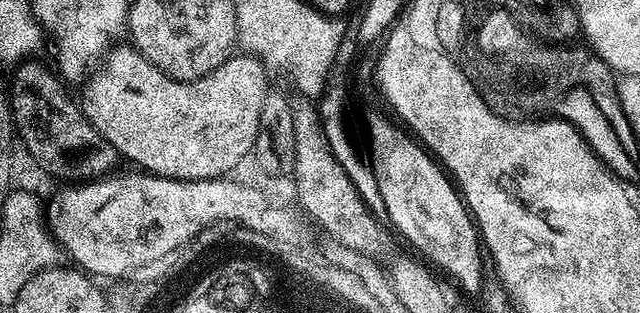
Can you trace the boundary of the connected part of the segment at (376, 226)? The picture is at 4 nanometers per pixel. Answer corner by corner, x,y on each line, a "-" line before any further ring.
304,101
301,107
295,108
296,117
296,181
295,202
297,204
309,204
311,222
317,223
323,234
335,244
339,244
345,252
362,253
369,258
379,260
384,247
392,243
387,235
386,227
379,224
371,215
370,209
364,204
362,197
357,194
350,177
343,171
335,157
331,153
327,141
324,139
324,131
318,118
318,111
311,102

